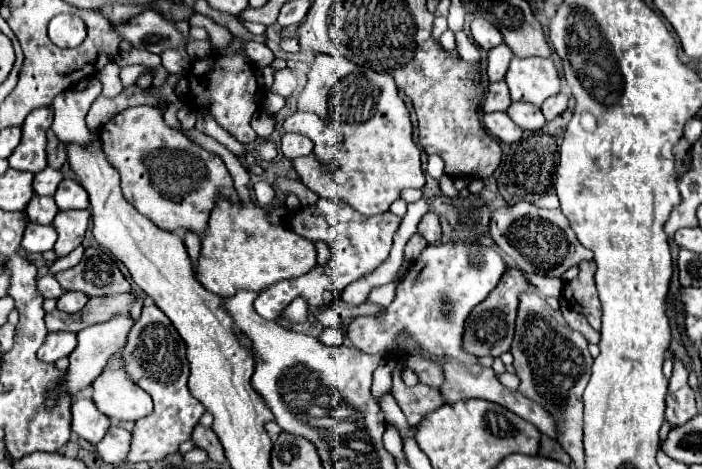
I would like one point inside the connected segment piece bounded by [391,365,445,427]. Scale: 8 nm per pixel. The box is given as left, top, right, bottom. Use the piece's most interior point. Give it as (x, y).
(415, 402)

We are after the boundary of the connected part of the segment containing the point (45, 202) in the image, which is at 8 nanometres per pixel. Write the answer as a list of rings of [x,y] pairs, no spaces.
[[[33,195],[33,199],[27,203],[27,209],[25,209],[29,221],[41,223],[41,225],[51,225],[57,211],[59,207],[55,205],[53,197],[39,197],[39,195]]]

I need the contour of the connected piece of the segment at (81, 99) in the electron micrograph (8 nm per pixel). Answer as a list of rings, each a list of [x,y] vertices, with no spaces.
[[[91,79],[83,91],[63,91],[53,101],[53,125],[51,129],[63,143],[89,143],[95,135],[85,125],[89,105],[101,93],[99,79]]]

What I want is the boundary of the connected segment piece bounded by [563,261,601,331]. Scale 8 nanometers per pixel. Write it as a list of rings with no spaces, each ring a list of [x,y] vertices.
[[[593,261],[579,263],[577,277],[567,281],[563,287],[563,297],[569,305],[579,307],[577,311],[581,311],[587,317],[589,325],[599,331],[601,307],[599,307],[599,297],[597,297],[593,275],[595,275],[595,263]]]

